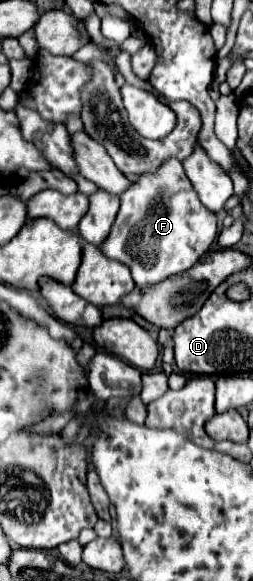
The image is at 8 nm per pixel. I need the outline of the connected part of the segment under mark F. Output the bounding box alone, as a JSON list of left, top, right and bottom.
[101,160,217,290]

